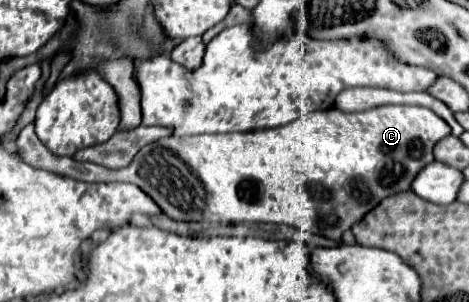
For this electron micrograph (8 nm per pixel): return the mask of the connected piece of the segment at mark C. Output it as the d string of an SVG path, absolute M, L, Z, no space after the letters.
M382 105L382 107L374 107L374 109L366 109L366 111L360 111L360 113L342 113L340 109L326 109L326 111L314 111L314 113L308 113L304 117L298 117L296 121L288 123L288 125L282 125L282 127L272 127L272 129L256 129L256 131L248 131L248 133L224 133L224 135L188 135L188 137L164 137L164 139L158 139L154 143L148 143L146 147L142 147L142 151L138 151L138 155L134 157L134 161L124 167L124 169L118 169L118 171L112 171L112 169L106 169L106 167L100 167L96 163L78 163L70 157L54 157L48 148L45 147L38 139L35 130L34 122L26 125L23 128L17 139L16 145L18 149L22 151L22 157L24 161L32 163L34 167L44 167L44 169L50 169L50 171L56 171L60 175L66 175L66 177L72 177L72 179L78 179L78 181L126 181L126 183L134 183L138 185L140 189L144 189L156 203L158 207L174 221L214 221L214 223L244 223L244 221L250 221L250 223L284 223L284 225L292 225L292 227L298 227L300 231L308 231L308 233L316 233L316 235L322 235L326 239L332 239L332 241L338 241L342 243L342 233L352 229L354 223L358 223L368 211L372 211L384 197L390 197L390 195L396 195L396 193L402 193L402 191L408 191L414 177L418 175L418 171L422 167L426 167L428 163L434 161L434 155L432 155L432 149L434 145L444 139L446 135L450 135L450 127L444 119L440 119L434 111L426 109L426 107L418 107L418 105Z

